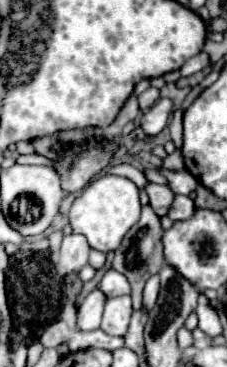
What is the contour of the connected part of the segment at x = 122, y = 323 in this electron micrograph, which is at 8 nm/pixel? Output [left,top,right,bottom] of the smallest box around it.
[101,295,131,337]

